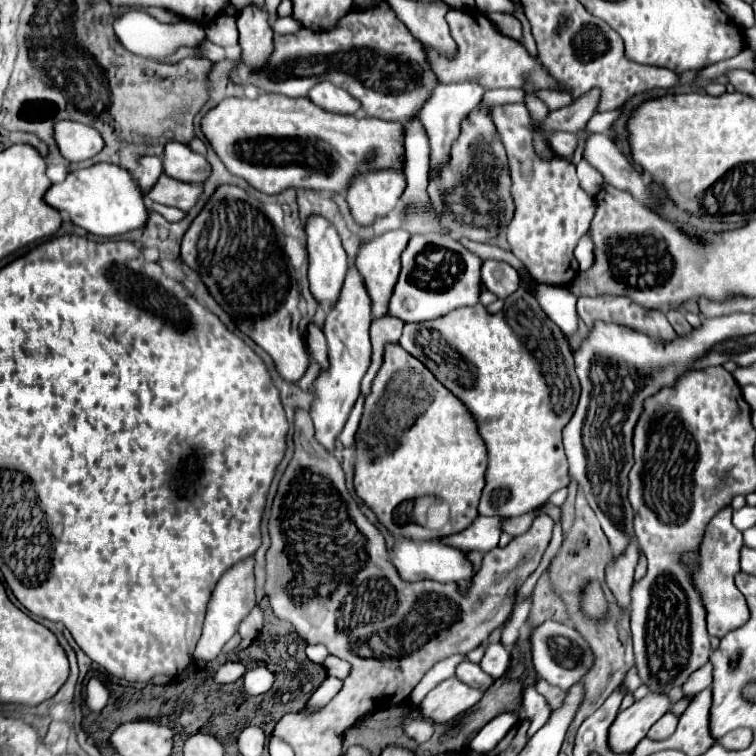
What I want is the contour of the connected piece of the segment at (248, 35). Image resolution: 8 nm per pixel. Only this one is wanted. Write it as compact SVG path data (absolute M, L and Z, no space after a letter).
M245 7L237 15L237 29L239 29L239 47L243 51L241 59L251 71L261 71L265 63L269 63L269 55L273 53L273 31L267 25L267 11L257 7Z

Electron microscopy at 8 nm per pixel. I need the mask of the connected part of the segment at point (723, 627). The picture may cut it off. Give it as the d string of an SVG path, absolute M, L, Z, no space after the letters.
M725 507L723 511L719 511L711 523L707 525L705 531L705 539L701 543L701 565L695 571L693 577L697 583L697 589L703 595L705 607L707 607L707 631L713 637L723 637L729 631L741 627L747 619L749 619L749 609L745 603L745 597L741 595L741 591L737 591L735 585L735 575L741 571L741 547L743 547L743 533L737 531L731 523L731 507Z

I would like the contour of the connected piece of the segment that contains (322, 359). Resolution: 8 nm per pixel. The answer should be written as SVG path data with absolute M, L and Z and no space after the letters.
M310 324L307 327L306 344L310 355L319 363L322 369L327 369L329 366L327 342L318 326Z

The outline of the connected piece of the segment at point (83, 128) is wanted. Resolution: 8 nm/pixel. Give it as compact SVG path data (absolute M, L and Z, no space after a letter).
M77 121L57 123L55 141L61 149L61 155L67 161L75 161L75 163L95 157L105 147L105 141L95 127L89 127Z

